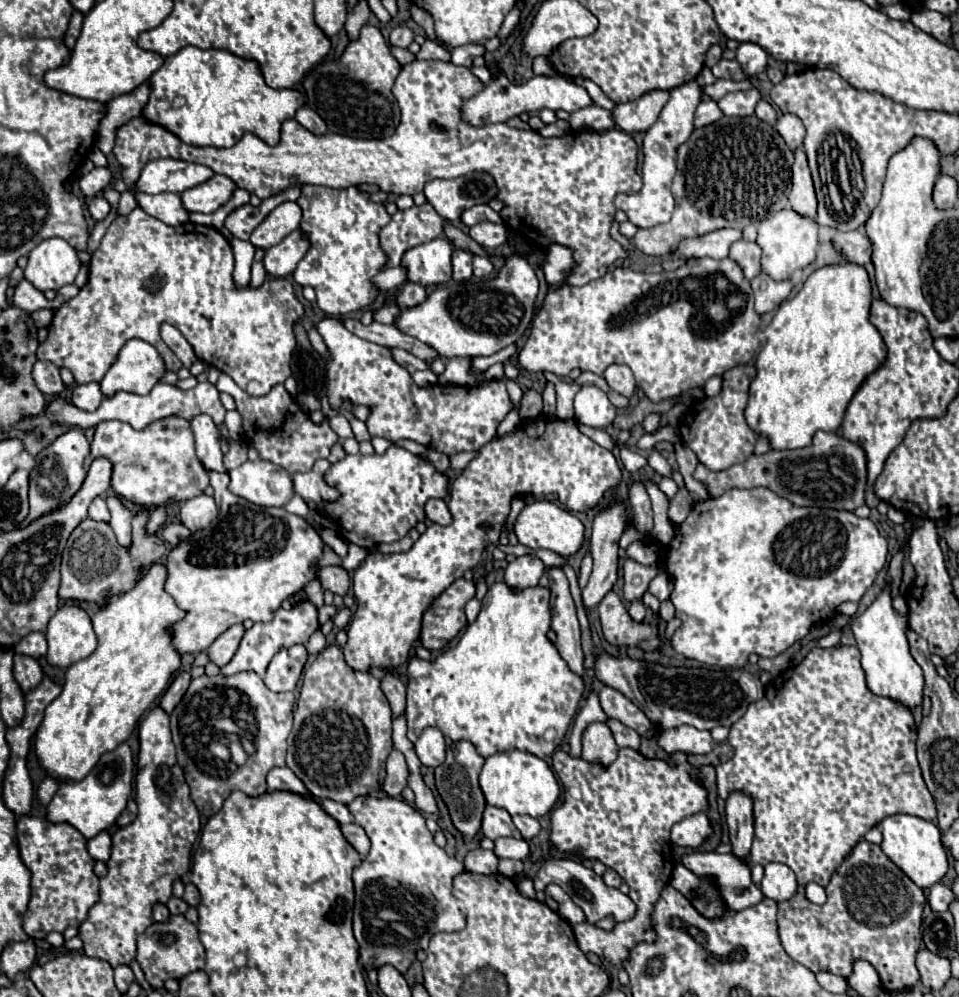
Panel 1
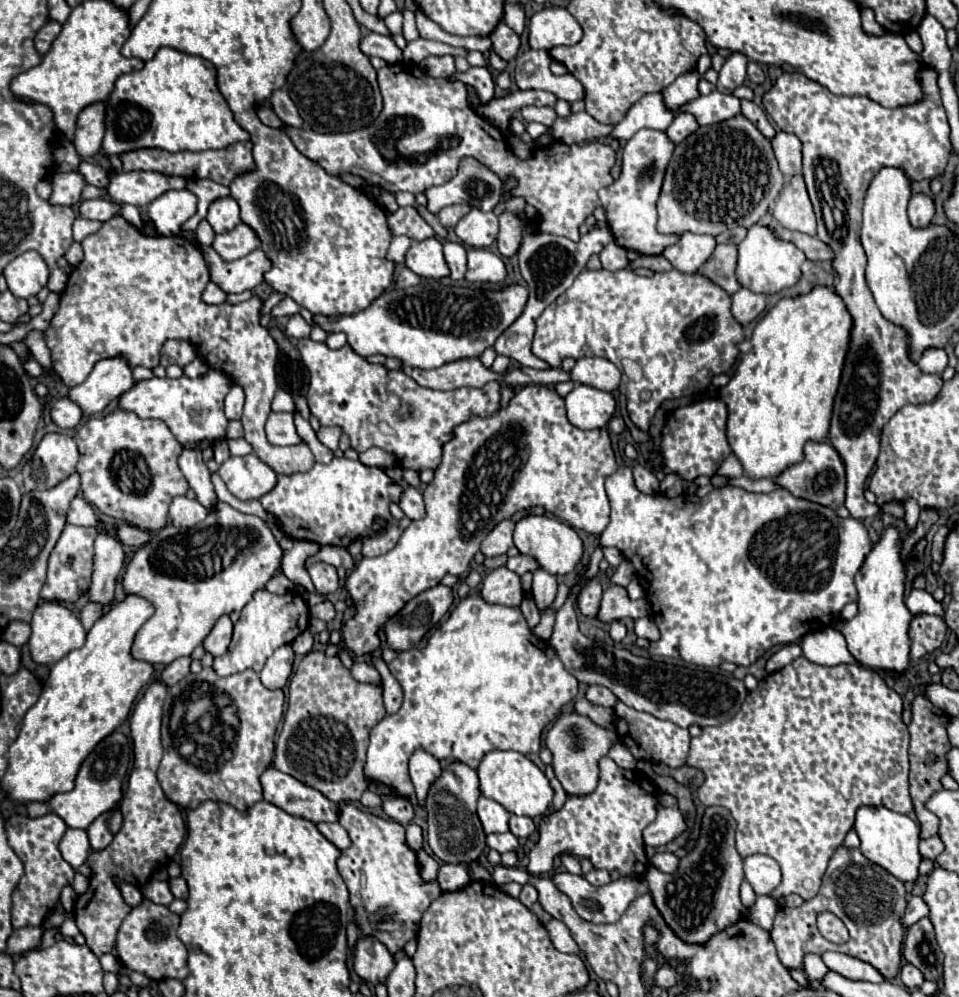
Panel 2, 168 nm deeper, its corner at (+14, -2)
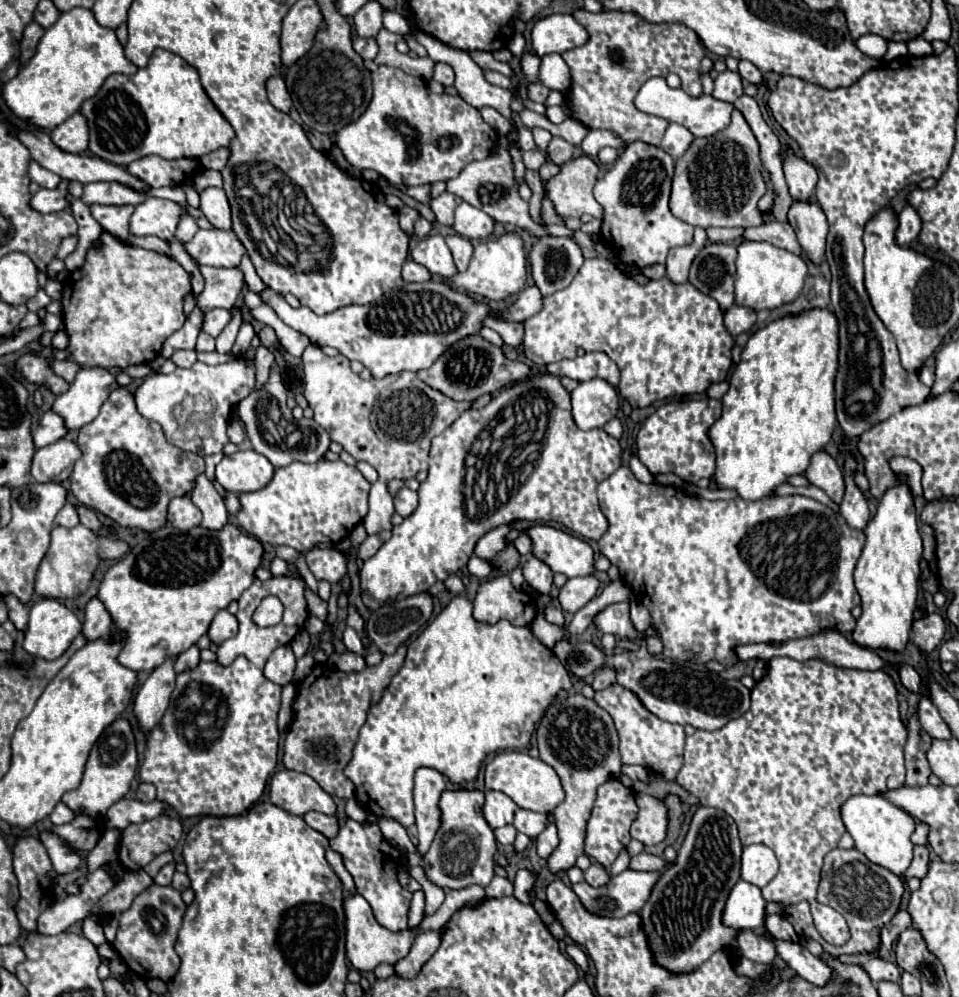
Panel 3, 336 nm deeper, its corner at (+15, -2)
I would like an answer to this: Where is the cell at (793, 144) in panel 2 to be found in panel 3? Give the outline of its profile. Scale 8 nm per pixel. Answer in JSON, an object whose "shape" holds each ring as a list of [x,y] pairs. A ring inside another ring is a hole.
{"shape":[[[786,149],[784,175],[794,201],[816,201],[814,191],[818,183],[818,173],[804,157],[798,157],[792,149]]]}

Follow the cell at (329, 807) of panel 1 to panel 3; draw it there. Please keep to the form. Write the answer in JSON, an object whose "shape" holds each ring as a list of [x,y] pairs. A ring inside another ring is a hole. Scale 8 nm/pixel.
{"shape":[[[280,771],[270,781],[270,801],[292,815],[320,811],[326,815],[336,813],[334,799],[310,777],[298,771]]]}

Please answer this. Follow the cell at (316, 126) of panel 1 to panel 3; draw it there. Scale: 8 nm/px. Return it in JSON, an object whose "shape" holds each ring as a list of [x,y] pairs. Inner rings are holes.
{"shape":[[[270,77],[266,81],[266,91],[268,91],[268,101],[278,109],[278,111],[284,111],[288,113],[290,107],[292,107],[292,101],[290,101],[290,95],[286,91],[286,83],[282,77]]]}

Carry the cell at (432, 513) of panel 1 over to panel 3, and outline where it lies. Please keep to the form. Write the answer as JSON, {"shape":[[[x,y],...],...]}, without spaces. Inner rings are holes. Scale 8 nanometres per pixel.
{"shape":[[[402,487],[396,497],[394,497],[394,509],[398,515],[402,517],[408,517],[414,513],[414,509],[418,507],[418,493],[408,489],[408,487]]]}

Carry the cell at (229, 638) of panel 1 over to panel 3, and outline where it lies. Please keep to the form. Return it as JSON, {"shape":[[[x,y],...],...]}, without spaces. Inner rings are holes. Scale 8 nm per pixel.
{"shape":[[[222,609],[212,619],[210,629],[208,629],[208,635],[210,635],[212,643],[220,645],[222,641],[226,641],[232,635],[236,635],[236,631],[238,631],[238,619],[236,619],[236,615],[228,613],[228,609]]]}

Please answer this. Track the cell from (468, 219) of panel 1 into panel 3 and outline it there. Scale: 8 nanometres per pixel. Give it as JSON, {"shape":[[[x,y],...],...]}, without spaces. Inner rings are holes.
{"shape":[[[448,191],[438,195],[438,197],[434,197],[434,199],[430,199],[430,207],[436,213],[436,221],[442,223],[442,225],[452,225],[456,205],[458,205],[456,195],[452,195]]]}

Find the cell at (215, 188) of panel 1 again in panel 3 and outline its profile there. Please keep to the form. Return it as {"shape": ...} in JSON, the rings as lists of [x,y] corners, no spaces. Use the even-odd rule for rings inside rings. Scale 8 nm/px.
{"shape":[[[148,195],[140,205],[136,205],[136,211],[130,219],[130,233],[138,237],[156,235],[160,239],[172,239],[182,213],[182,205]]]}

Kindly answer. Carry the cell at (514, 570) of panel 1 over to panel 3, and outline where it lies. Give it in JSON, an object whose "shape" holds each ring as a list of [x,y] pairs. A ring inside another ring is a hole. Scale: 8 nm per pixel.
{"shape":[[[508,575],[494,577],[480,585],[474,599],[474,619],[480,623],[498,623],[500,619],[510,621],[512,625],[530,627],[536,617],[534,599],[524,591],[516,591]]]}

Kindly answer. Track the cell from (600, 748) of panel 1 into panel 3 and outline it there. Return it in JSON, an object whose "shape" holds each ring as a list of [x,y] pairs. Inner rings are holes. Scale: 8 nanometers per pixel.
{"shape":[[[582,693],[570,695],[562,701],[552,703],[536,729],[536,741],[540,759],[548,763],[562,779],[566,799],[554,809],[554,823],[558,829],[558,847],[546,859],[550,873],[568,871],[576,865],[576,857],[584,853],[586,823],[596,799],[598,785],[620,775],[622,759],[618,753],[618,733],[612,717],[594,701]]]}

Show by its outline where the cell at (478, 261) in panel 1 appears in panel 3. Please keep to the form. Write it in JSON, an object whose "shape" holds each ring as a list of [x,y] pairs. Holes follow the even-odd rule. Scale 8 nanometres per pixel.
{"shape":[[[502,233],[500,237],[490,237],[492,241],[478,243],[474,247],[472,261],[464,273],[456,273],[448,279],[448,285],[454,289],[464,289],[470,295],[480,295],[490,301],[502,303],[506,297],[516,295],[524,289],[528,279],[528,259],[524,251],[524,241],[516,233]]]}

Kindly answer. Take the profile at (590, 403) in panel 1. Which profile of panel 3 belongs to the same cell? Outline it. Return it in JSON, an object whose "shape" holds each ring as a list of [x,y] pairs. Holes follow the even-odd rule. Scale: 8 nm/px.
{"shape":[[[604,379],[578,383],[572,391],[572,415],[580,429],[604,427],[618,413],[618,393]]]}

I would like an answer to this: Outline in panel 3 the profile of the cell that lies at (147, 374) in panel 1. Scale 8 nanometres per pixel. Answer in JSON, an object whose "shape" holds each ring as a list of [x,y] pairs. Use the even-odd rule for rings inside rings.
{"shape":[[[104,367],[80,369],[70,389],[56,397],[52,411],[64,419],[68,431],[78,431],[96,419],[102,403],[116,387],[116,377]]]}

